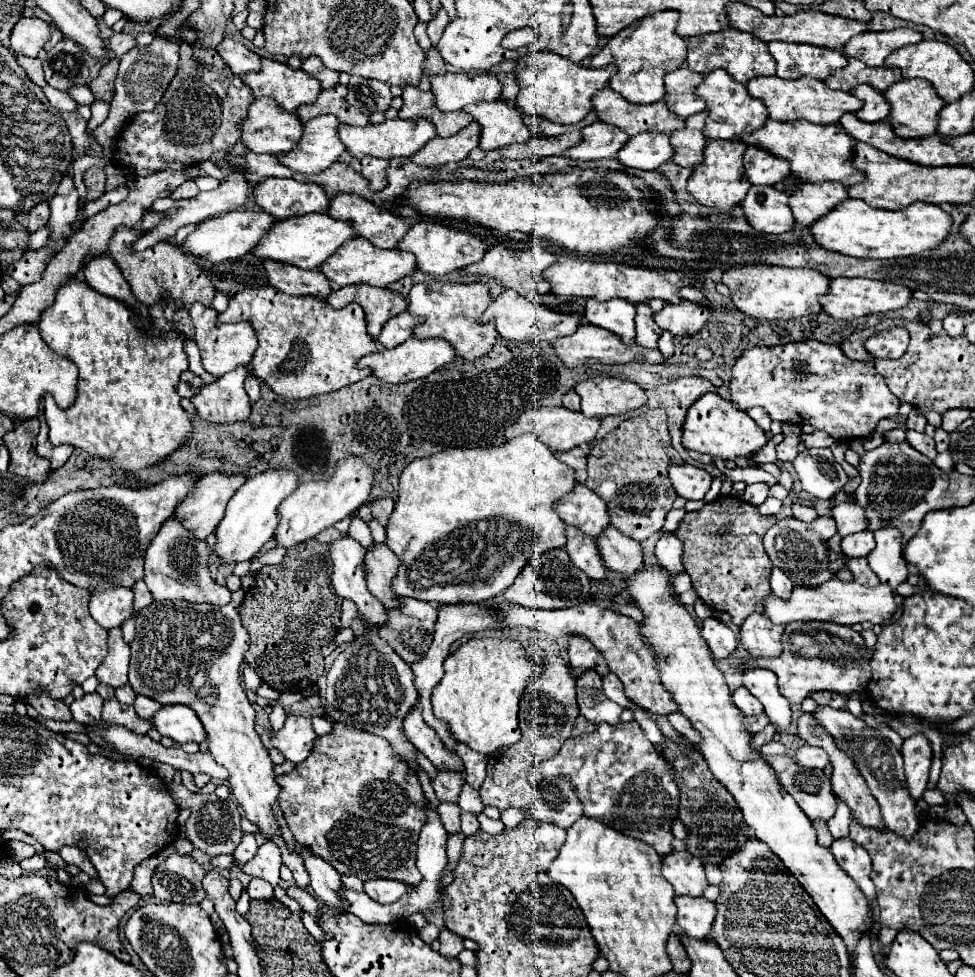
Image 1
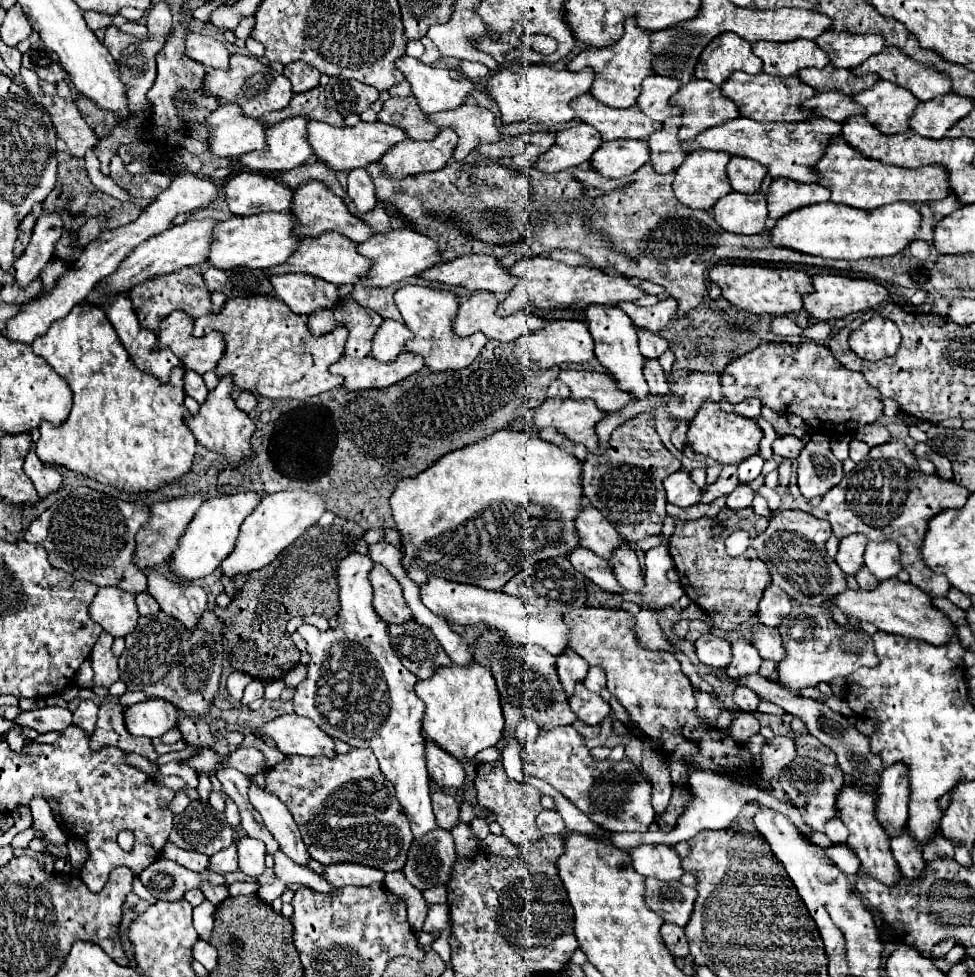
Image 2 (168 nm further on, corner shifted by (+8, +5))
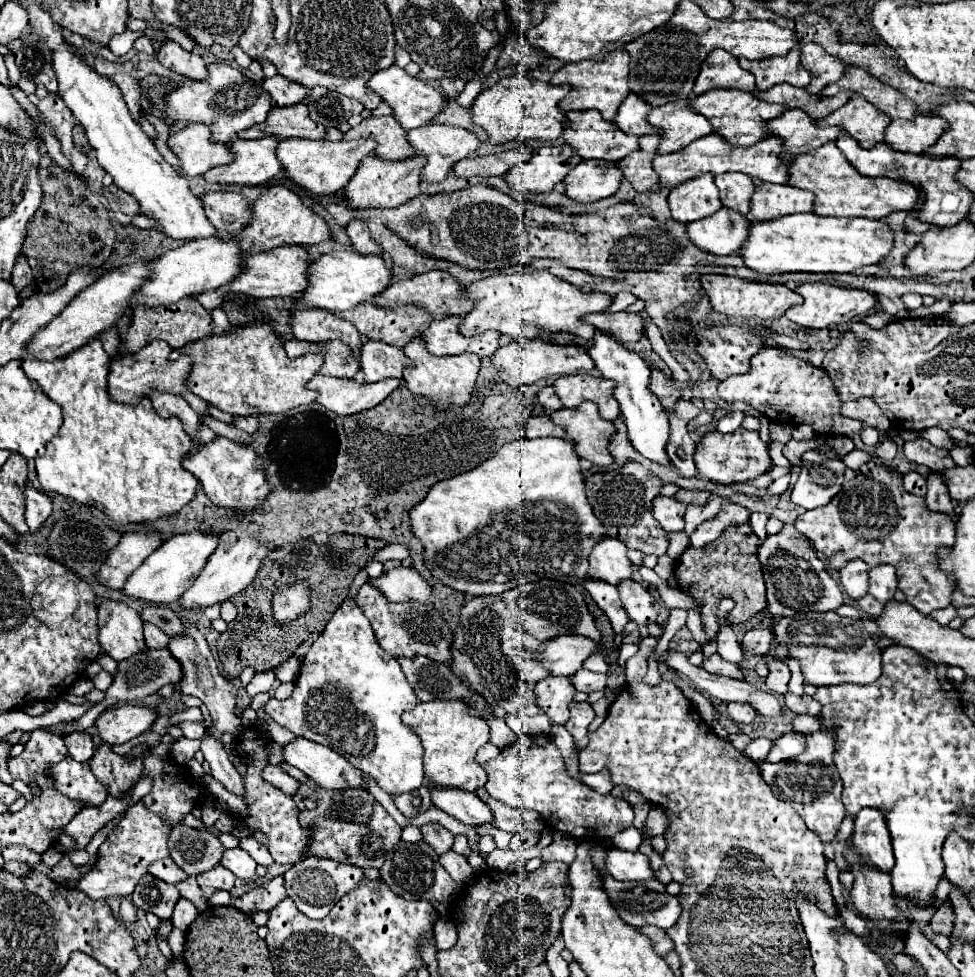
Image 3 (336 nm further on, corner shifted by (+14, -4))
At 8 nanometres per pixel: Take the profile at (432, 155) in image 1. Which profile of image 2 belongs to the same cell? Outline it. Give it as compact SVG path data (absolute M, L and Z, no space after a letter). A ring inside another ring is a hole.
M446 127L432 141L404 139L380 159L380 165L386 169L390 177L436 171L450 161L456 145L458 145L456 131L452 127Z

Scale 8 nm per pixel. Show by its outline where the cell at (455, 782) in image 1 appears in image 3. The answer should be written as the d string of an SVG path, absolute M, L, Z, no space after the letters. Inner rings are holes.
M430 822L430 824L424 824L422 826L422 840L434 848L434 852L438 856L446 854L448 850L452 850L452 844L454 844L454 834L450 834L444 826L440 826L438 822Z

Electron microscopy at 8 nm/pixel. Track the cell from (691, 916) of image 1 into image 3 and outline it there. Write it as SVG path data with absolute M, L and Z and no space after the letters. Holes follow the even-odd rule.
M606 874L604 888L606 888L608 898L610 898L610 904L614 906L614 910L618 912L618 916L626 924L632 924L632 926L652 924L652 926L658 926L658 928L664 928L666 930L666 928L670 928L678 920L678 912L682 910L680 904L678 904L678 898L676 896L670 896L664 890L666 886L660 884L656 878L634 884L634 882L618 882L618 880L614 880L612 876Z

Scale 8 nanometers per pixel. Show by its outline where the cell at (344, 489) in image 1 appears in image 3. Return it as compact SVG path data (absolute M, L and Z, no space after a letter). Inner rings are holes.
M232 530L232 532L224 532L218 540L216 550L210 554L210 558L206 560L206 566L202 568L200 576L194 580L194 584L180 596L180 606L186 610L194 610L194 608L208 608L214 604L220 604L228 598L232 598L234 594L242 592L256 576L262 558L268 554L270 550L266 546L262 546L256 538L252 538L250 534L246 534L244 530Z

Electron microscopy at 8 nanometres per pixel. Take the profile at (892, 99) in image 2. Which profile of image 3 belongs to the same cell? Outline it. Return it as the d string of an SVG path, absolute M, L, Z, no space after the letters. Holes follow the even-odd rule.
M852 94L842 108L818 120L818 124L838 126L848 132L862 148L874 148L878 142L884 142L884 130L890 124L890 118L878 112L872 104L866 104L862 96Z

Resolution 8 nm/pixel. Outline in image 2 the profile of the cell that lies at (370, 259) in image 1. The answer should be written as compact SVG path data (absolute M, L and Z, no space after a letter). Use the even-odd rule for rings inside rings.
M324 233L320 237L308 237L300 249L296 251L296 255L292 255L292 259L288 259L288 263L284 265L276 265L274 269L270 269L270 273L308 273L314 277L320 277L324 281L330 281L334 285L344 285L344 283L352 283L356 285L360 279L364 279L372 267L372 259L364 257L362 253L358 253L356 249L358 245L344 237L344 235L336 235L336 233Z

